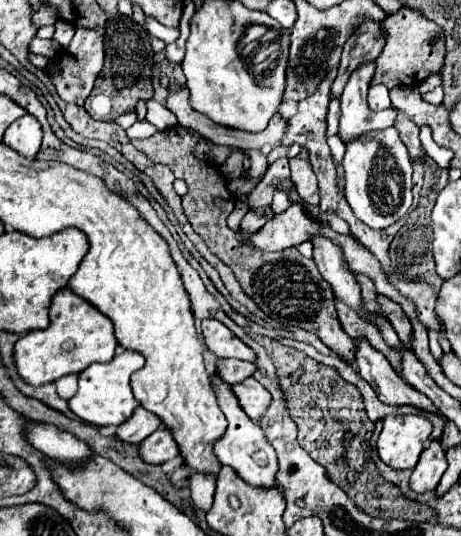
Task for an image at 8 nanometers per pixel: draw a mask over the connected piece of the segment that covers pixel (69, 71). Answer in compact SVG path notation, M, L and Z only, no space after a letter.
M76 28L71 44L67 48L63 48L59 54L61 74L57 74L57 76L51 74L53 84L57 86L57 92L65 102L75 102L75 104L83 106L83 102L87 100L87 96L93 90L97 74L103 68L103 56L105 56L103 54L103 34L99 30Z

